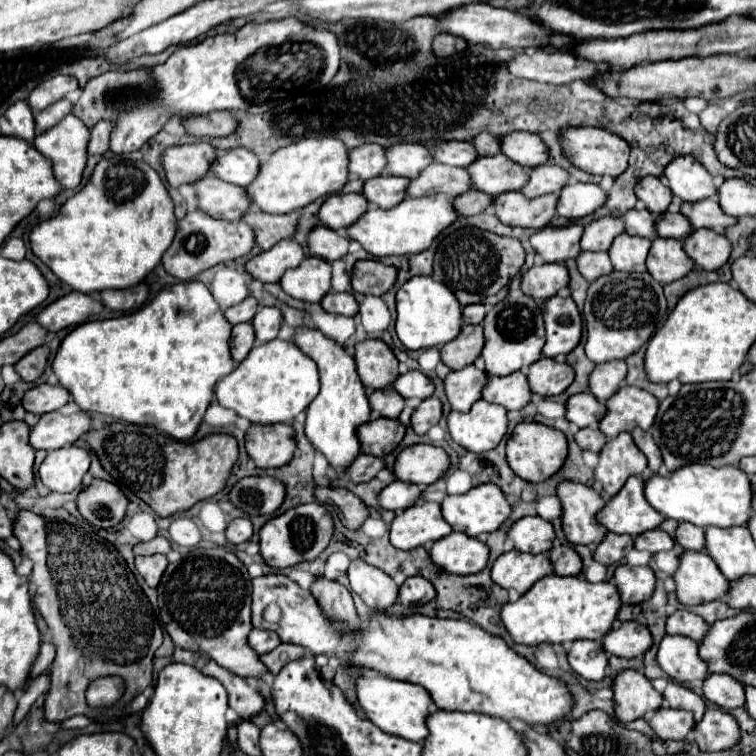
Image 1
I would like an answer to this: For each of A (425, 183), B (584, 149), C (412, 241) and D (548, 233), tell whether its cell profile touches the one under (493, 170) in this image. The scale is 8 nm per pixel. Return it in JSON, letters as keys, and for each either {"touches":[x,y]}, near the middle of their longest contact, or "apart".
{"A":{"touches":[469,177]},"B":"apart","C":"apart","D":"apart"}

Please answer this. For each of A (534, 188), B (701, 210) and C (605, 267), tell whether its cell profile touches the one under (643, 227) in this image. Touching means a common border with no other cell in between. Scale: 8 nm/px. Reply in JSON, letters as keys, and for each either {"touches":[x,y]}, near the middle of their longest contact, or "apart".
{"A":"apart","B":"apart","C":"apart"}

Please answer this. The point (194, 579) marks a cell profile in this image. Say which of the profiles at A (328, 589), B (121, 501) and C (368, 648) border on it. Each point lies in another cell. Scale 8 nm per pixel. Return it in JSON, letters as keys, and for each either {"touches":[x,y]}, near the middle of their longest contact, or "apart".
{"A":"apart","B":"apart","C":{"touches":[251,601]}}

